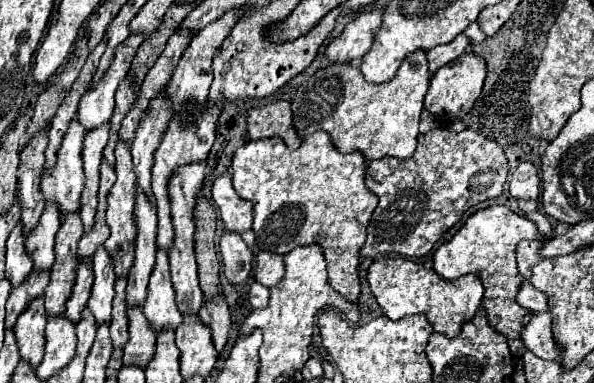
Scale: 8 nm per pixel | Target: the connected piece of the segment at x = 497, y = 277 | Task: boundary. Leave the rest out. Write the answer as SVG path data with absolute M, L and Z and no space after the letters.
M490 205L486 209L478 209L476 213L472 213L466 223L452 235L450 241L442 243L436 253L434 253L434 271L438 275L442 275L442 279L456 279L456 277L462 277L462 275L468 275L468 273L474 273L482 279L482 285L484 285L484 307L486 307L486 313L488 313L488 321L492 327L496 327L496 331L500 331L502 335L506 335L508 339L518 339L522 335L522 327L526 327L526 323L530 323L530 317L532 317L532 311L526 311L518 301L516 301L516 295L520 291L520 285L522 285L522 277L516 269L516 257L514 257L514 251L516 251L516 245L524 239L530 239L530 241L538 241L540 239L540 233L536 229L536 223L526 219L524 215L518 215L514 213L510 207L506 205Z

